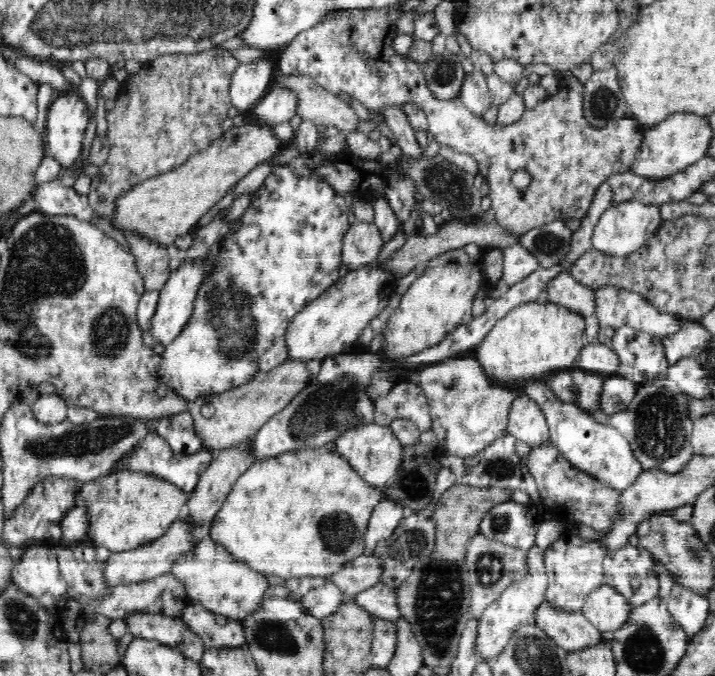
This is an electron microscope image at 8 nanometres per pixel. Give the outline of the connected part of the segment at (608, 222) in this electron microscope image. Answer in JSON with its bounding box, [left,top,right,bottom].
[592,200,663,257]

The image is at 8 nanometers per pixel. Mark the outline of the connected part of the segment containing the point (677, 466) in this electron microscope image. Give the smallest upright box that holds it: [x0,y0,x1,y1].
[586,380,693,475]

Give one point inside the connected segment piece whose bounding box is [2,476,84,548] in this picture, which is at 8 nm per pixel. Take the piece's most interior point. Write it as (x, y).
(48, 502)

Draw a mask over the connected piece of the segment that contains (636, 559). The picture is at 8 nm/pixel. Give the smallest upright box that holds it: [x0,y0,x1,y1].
[603,544,659,608]

